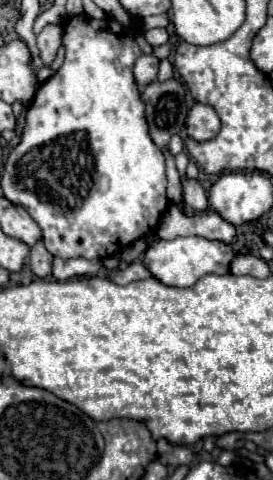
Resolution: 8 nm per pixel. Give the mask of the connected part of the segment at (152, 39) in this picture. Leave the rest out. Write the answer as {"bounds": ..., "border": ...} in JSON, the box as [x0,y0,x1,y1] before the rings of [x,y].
{"bounds":[144,29,168,47],"border":[[[148,29],[148,31],[144,31],[144,39],[152,47],[158,47],[158,45],[164,45],[168,41],[168,33],[166,33],[166,29]]]}

